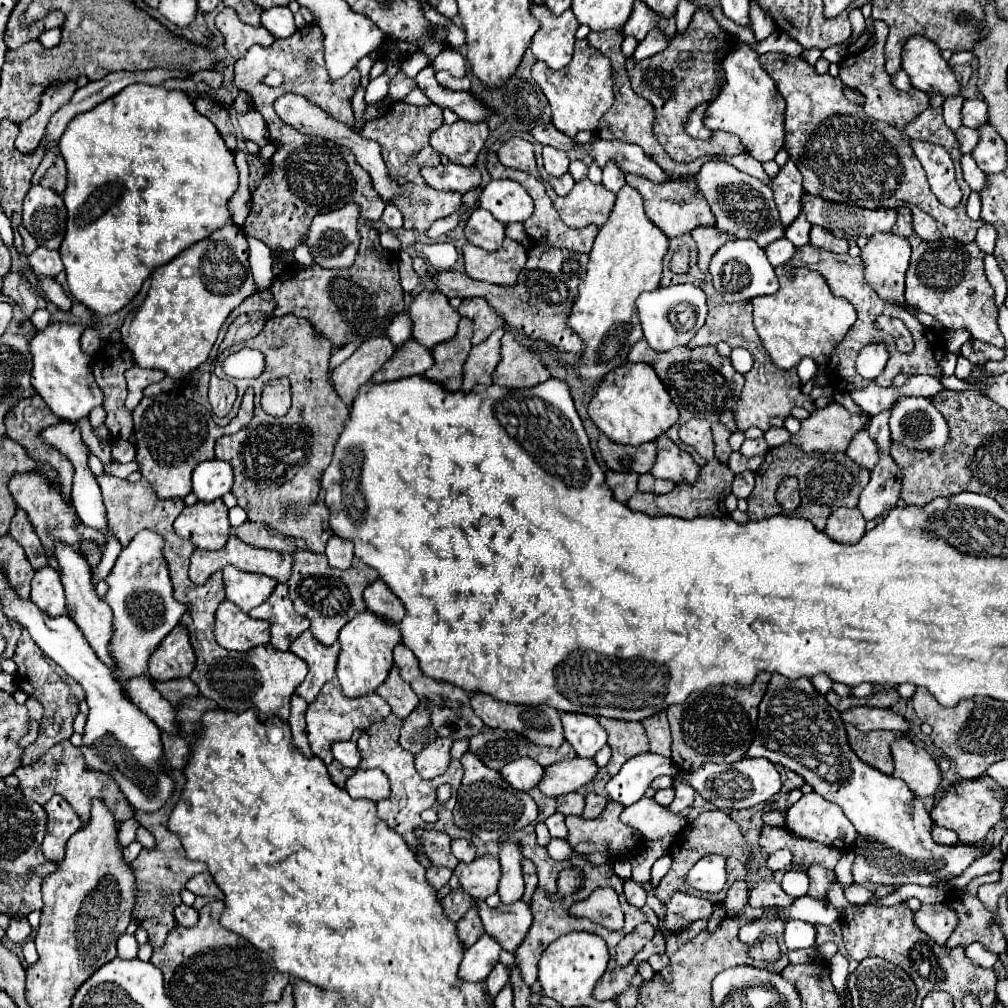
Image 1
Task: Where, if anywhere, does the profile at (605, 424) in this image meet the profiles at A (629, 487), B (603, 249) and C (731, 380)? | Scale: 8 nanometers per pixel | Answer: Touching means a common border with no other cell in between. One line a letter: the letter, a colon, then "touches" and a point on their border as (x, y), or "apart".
A: apart
B: touches (609, 372)
C: touches (663, 386)

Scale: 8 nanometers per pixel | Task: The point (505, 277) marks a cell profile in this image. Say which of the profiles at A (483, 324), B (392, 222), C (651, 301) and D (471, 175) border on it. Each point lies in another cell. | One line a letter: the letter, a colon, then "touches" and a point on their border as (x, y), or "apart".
A: apart
B: apart
C: apart
D: apart

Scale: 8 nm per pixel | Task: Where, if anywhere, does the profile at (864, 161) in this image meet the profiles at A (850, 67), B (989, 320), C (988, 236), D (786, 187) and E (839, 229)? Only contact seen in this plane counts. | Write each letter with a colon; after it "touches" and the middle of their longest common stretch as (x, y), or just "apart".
A: touches (888, 122)
B: touches (925, 239)
C: touches (977, 231)
D: touches (799, 172)
E: touches (847, 203)

